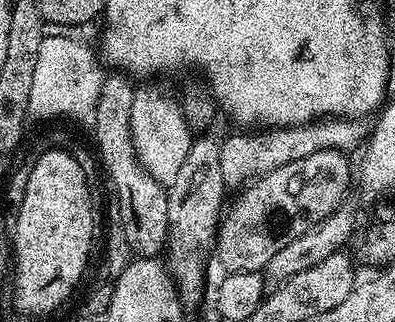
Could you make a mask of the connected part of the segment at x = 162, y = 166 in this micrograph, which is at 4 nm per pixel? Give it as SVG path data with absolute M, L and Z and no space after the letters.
M137 85L130 100L130 136L140 167L158 180L158 184L166 188L172 186L194 141L193 131L189 130L188 122L182 116L179 101L156 86Z

